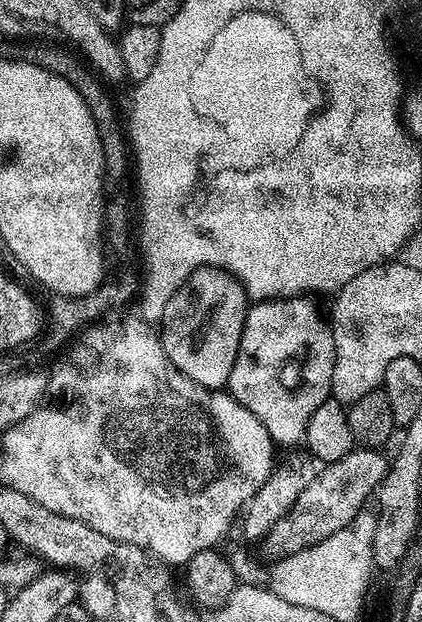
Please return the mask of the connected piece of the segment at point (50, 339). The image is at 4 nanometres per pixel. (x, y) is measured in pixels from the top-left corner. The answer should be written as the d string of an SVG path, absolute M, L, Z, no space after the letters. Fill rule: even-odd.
M119 190L112 198L111 202L106 203L103 210L103 226L105 229L105 246L108 253L113 254L111 276L113 274L116 282L104 281L97 287L92 295L80 298L61 298L57 304L47 310L47 329L42 333L43 348L47 352L53 352L62 348L72 339L72 336L83 327L90 325L92 320L99 320L106 317L109 313L127 303L132 297L136 297L139 290L139 278L135 276L135 268L132 264L135 250L135 240L131 238L131 214L129 212L129 198L125 191Z

